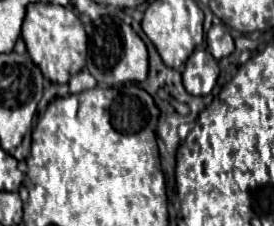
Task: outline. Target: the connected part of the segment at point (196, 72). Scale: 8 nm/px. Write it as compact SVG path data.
M203 47L187 59L183 71L183 85L194 96L206 96L215 87L219 76L218 62Z

